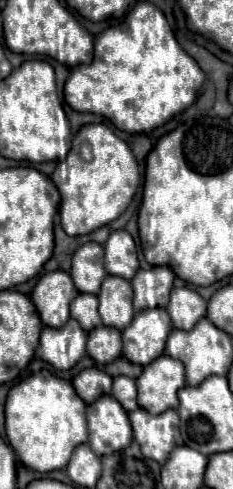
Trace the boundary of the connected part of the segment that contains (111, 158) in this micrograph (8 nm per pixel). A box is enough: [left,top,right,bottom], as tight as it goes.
[51,124,141,236]

